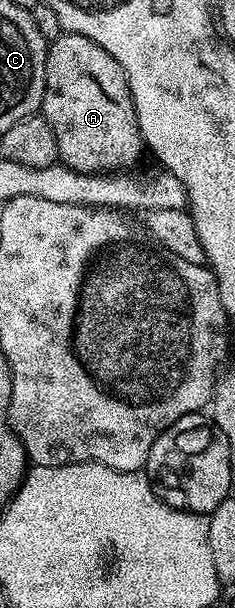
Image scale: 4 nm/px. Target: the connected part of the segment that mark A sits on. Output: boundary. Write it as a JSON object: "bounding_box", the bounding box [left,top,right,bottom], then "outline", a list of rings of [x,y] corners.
{"bounding_box":[41,33,145,175],"outline":[[[64,33],[50,40],[41,114],[53,129],[63,166],[83,175],[123,173],[145,155],[123,66],[89,37]]]}

